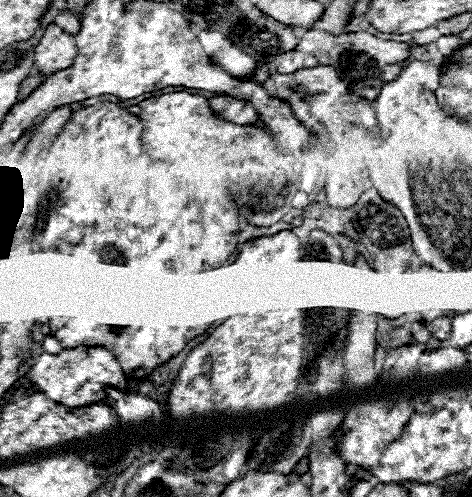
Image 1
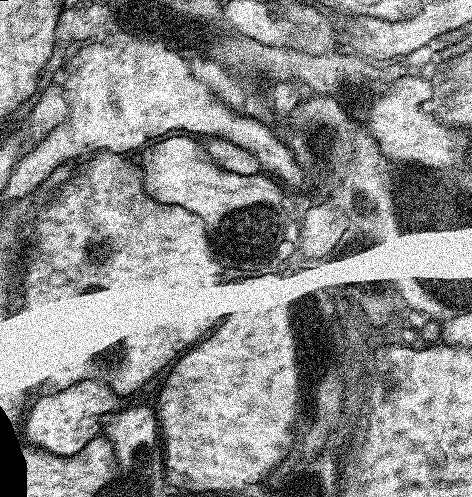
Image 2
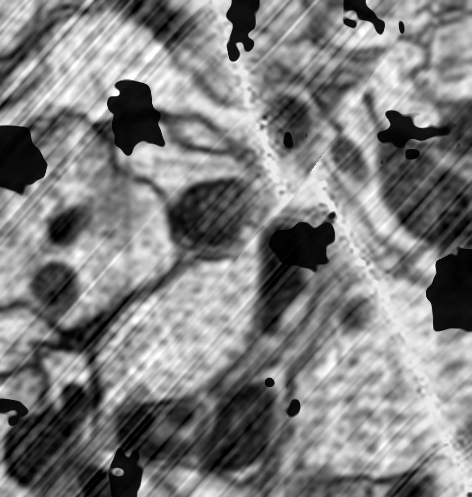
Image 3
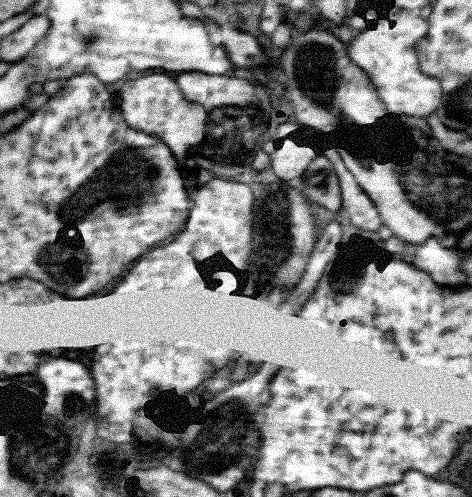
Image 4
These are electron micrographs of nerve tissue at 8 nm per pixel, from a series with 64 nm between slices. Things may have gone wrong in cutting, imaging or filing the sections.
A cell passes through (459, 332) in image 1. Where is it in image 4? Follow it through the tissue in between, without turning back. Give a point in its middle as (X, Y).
(445, 265)

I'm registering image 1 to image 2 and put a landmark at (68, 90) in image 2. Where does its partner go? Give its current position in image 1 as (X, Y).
(69, 35)

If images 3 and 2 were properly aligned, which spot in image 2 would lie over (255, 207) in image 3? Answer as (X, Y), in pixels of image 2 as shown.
(290, 226)

